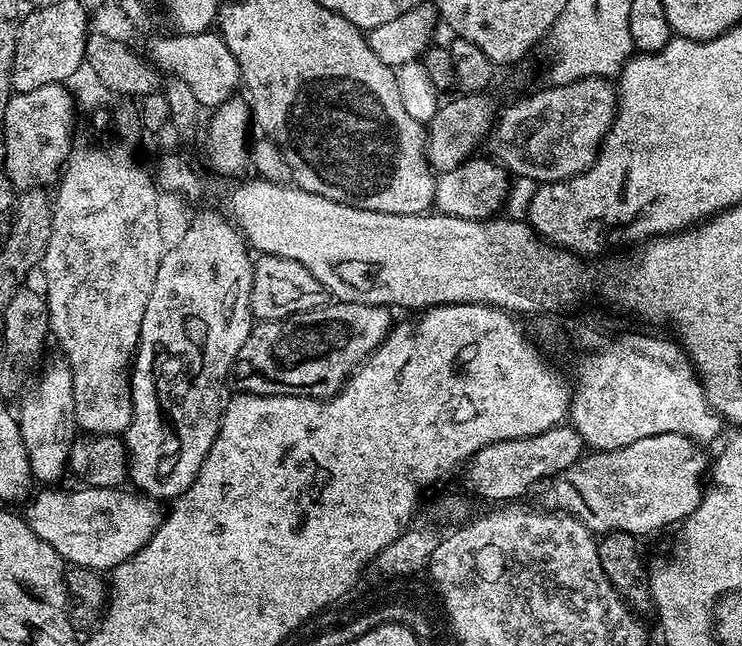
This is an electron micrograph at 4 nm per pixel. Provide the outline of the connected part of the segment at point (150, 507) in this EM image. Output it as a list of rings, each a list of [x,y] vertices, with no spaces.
[[[48,486],[37,491],[27,501],[26,519],[30,530],[38,534],[50,546],[54,546],[56,553],[69,565],[78,568],[90,568],[93,572],[101,574],[116,568],[122,562],[126,562],[138,550],[150,542],[150,538],[158,530],[162,519],[161,505],[153,500],[151,496],[137,494],[135,491],[118,488],[90,488],[80,486],[77,492],[63,492],[63,487]]]

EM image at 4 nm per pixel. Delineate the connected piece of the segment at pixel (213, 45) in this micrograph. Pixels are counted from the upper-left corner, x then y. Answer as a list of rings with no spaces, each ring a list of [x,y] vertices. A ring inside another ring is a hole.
[[[209,30],[198,34],[171,34],[172,36],[156,36],[148,44],[147,59],[161,73],[177,76],[190,86],[201,109],[217,108],[222,102],[233,99],[241,87],[240,67],[230,54],[226,42],[219,31]]]

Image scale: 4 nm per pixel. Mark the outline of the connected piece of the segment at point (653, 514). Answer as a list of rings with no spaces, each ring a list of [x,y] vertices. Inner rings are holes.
[[[654,434],[654,438],[642,438],[638,442],[630,442],[630,446],[622,446],[618,450],[610,450],[609,452],[589,451],[581,457],[581,460],[574,466],[570,466],[570,470],[566,470],[562,474],[558,474],[543,489],[544,500],[549,509],[555,510],[563,515],[572,516],[578,522],[582,522],[582,526],[586,526],[593,534],[605,534],[614,531],[625,531],[637,538],[648,536],[651,532],[656,532],[659,528],[664,528],[667,524],[673,526],[679,525],[690,514],[694,514],[694,510],[698,510],[700,500],[704,497],[704,489],[706,487],[706,477],[710,472],[710,456],[707,456],[705,449],[701,445],[695,444],[690,438],[686,438],[682,434]]]

